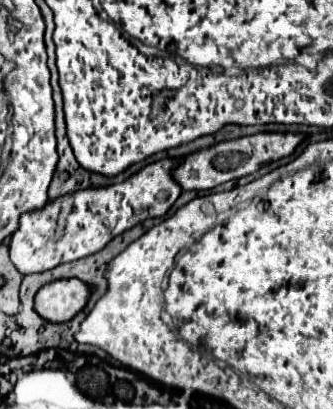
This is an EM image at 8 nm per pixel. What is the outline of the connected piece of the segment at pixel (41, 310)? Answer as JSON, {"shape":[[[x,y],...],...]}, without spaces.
{"shape":[[[59,279],[41,287],[35,295],[35,311],[51,323],[73,319],[87,303],[89,287],[79,279]]]}

